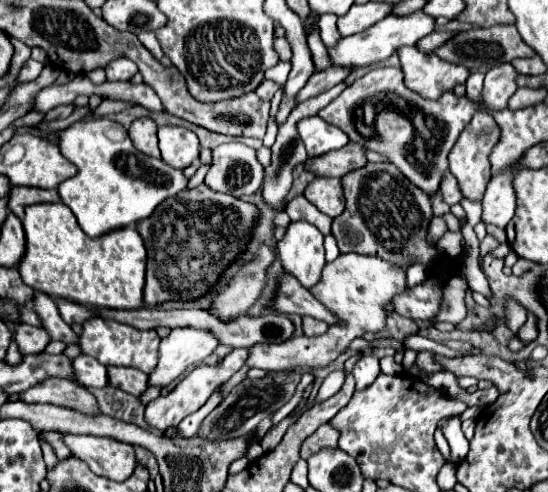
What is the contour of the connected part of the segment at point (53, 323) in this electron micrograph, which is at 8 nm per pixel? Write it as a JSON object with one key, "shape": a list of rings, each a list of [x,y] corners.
{"shape":[[[38,292],[36,298],[34,298],[34,310],[42,318],[44,330],[52,336],[52,340],[62,340],[66,344],[78,344],[80,342],[78,334],[74,334],[72,328],[60,318],[56,302],[50,296]]]}

